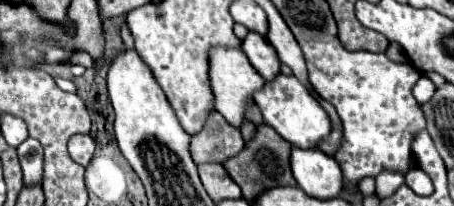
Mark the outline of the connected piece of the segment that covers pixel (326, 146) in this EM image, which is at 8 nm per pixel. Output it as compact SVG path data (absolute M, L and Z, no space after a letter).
M313 88L309 89L310 93L321 103L321 107L327 111L327 115L329 115L329 119L331 121L331 133L325 137L325 139L321 139L319 143L317 143L317 147L323 151L323 153L327 153L327 155L335 155L335 145L339 143L339 139L341 139L341 121L339 121L339 115L337 115L337 111L328 101L323 100Z

